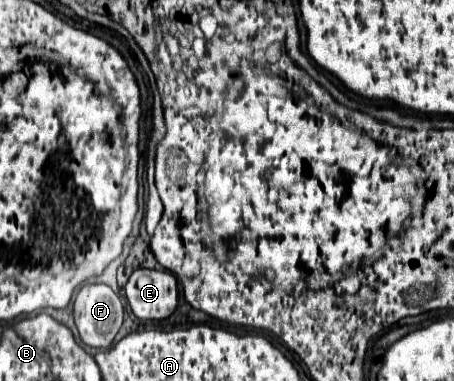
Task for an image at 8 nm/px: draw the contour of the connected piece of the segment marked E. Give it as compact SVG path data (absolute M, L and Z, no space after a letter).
M136 269L124 291L132 313L142 321L166 319L178 305L178 281L170 271Z

